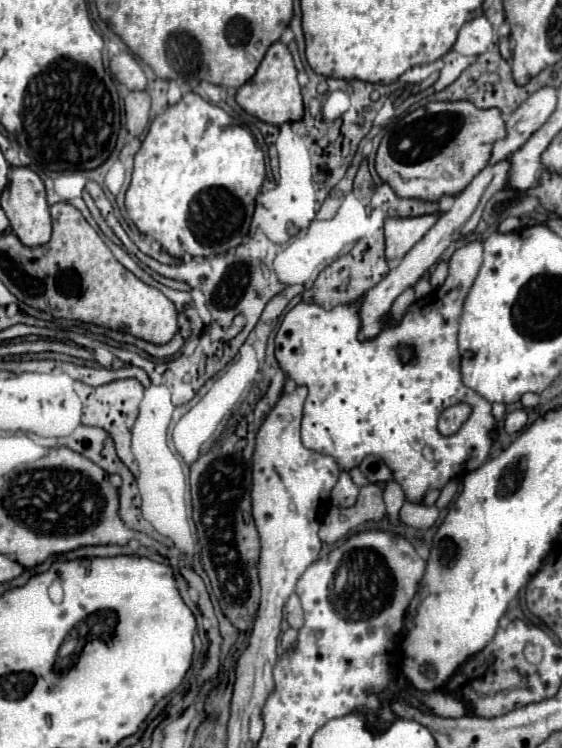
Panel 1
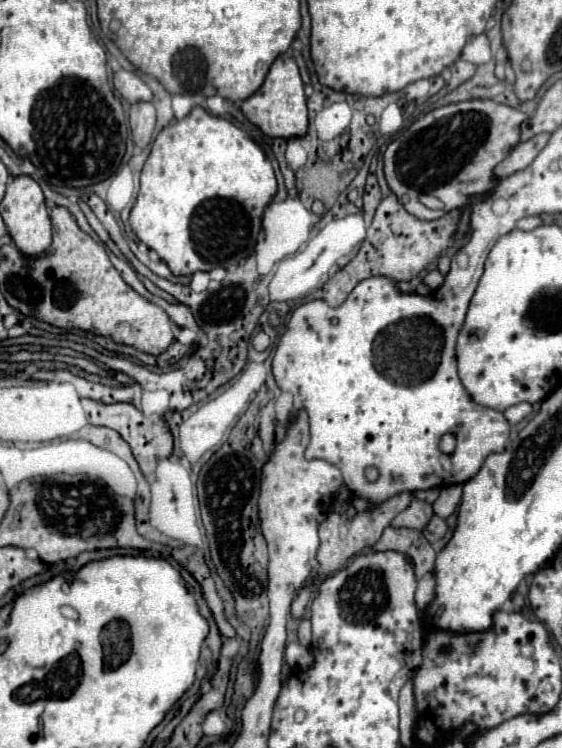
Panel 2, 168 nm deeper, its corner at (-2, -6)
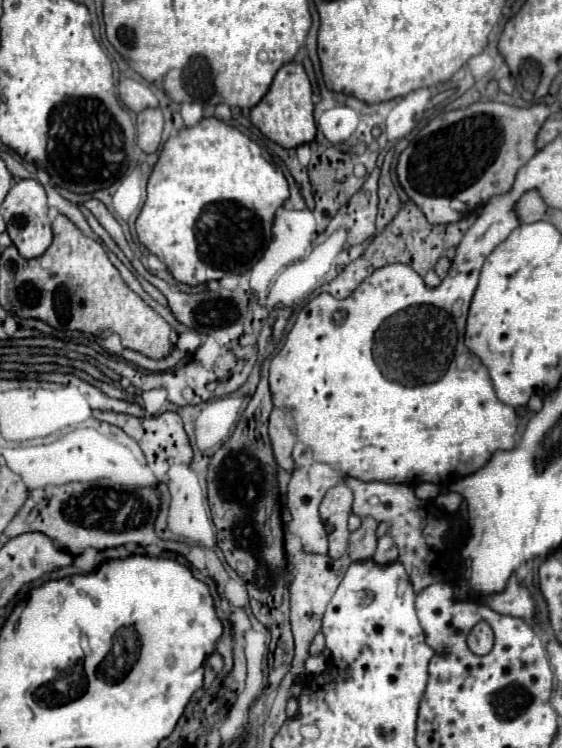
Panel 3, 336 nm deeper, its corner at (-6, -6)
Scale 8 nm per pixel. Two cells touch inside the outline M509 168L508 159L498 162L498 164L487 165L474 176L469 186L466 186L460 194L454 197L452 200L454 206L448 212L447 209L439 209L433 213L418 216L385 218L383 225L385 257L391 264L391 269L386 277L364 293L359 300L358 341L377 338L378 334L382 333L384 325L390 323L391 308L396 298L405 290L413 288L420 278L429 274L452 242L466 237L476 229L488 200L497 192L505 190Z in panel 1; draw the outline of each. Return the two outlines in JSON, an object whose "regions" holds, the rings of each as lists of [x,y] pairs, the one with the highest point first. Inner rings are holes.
{"regions":[[[[508,159],[483,168],[479,174],[474,176],[470,185],[454,197],[452,200],[454,206],[448,212],[447,209],[443,210],[442,217],[430,228],[425,237],[413,246],[404,258],[393,262],[388,275],[364,293],[364,296],[359,300],[360,328],[357,334],[358,341],[369,341],[377,338],[378,334],[382,333],[384,325],[390,323],[391,308],[396,298],[405,290],[413,288],[420,278],[429,274],[441,259],[442,253],[452,242],[466,237],[476,229],[488,200],[497,192],[505,190],[509,168]]],[[[443,210],[408,217],[388,217],[383,225],[385,257],[390,264],[406,256],[407,252],[425,237],[442,217]]]]}

